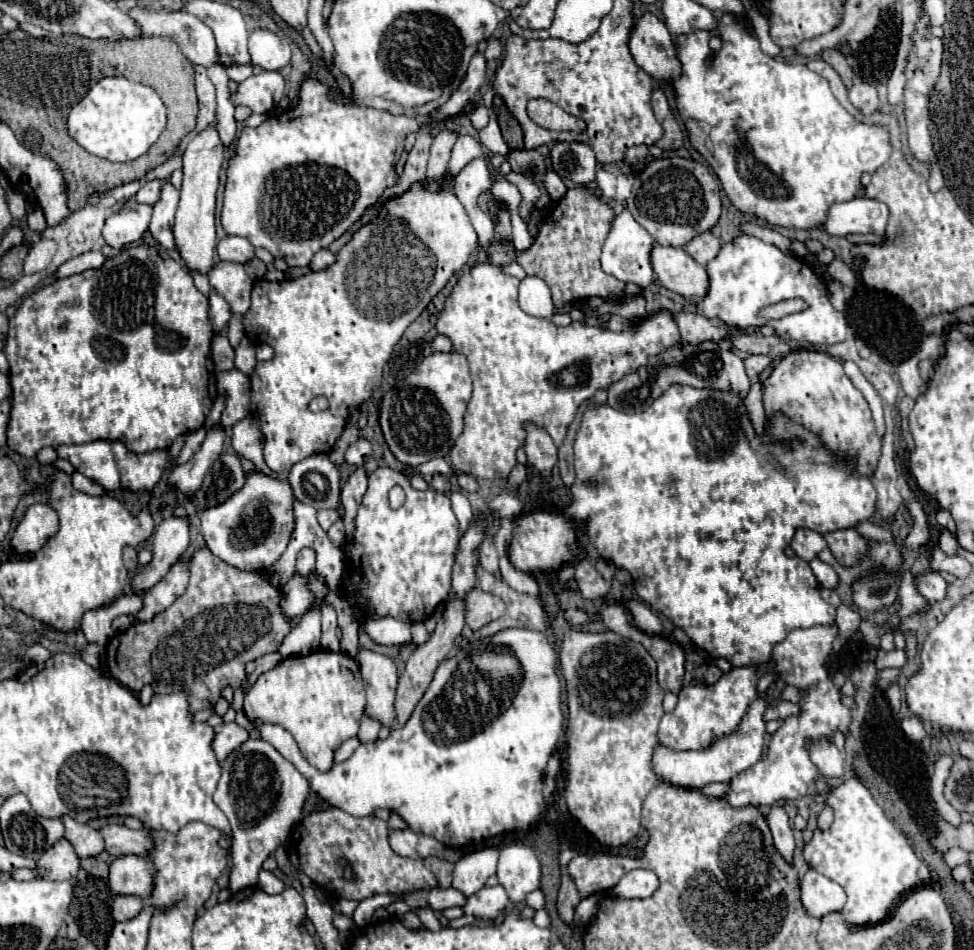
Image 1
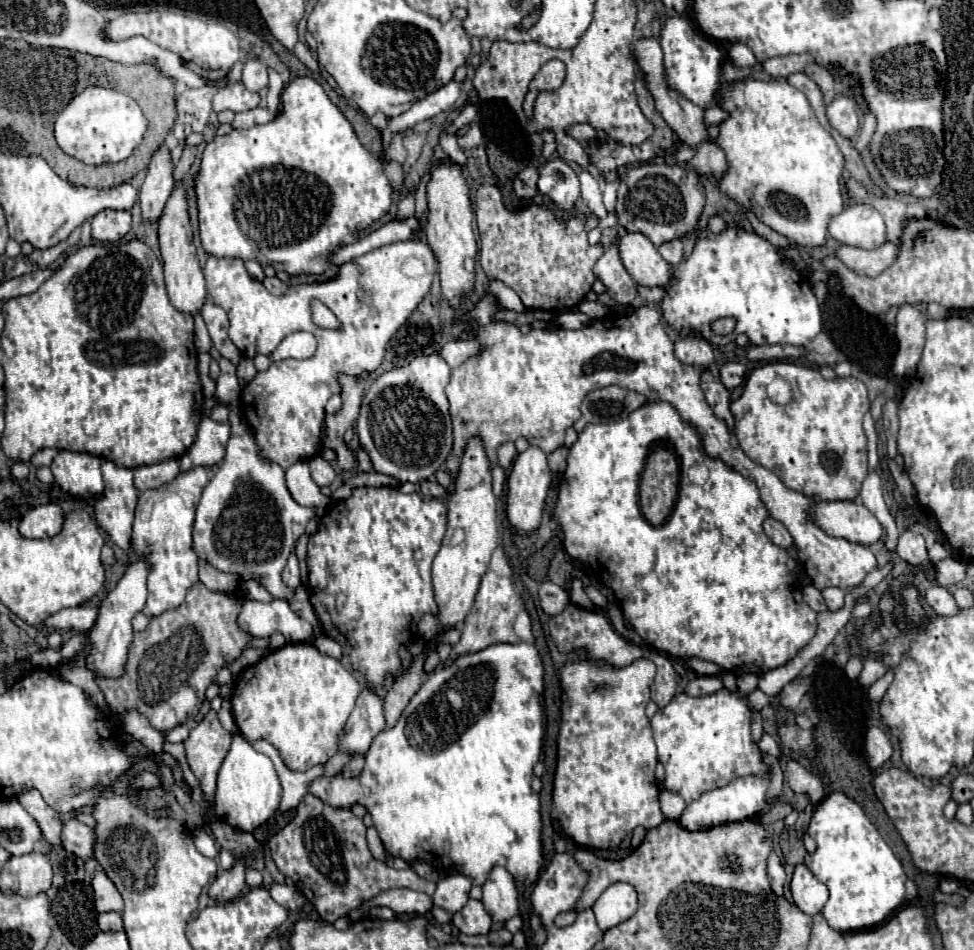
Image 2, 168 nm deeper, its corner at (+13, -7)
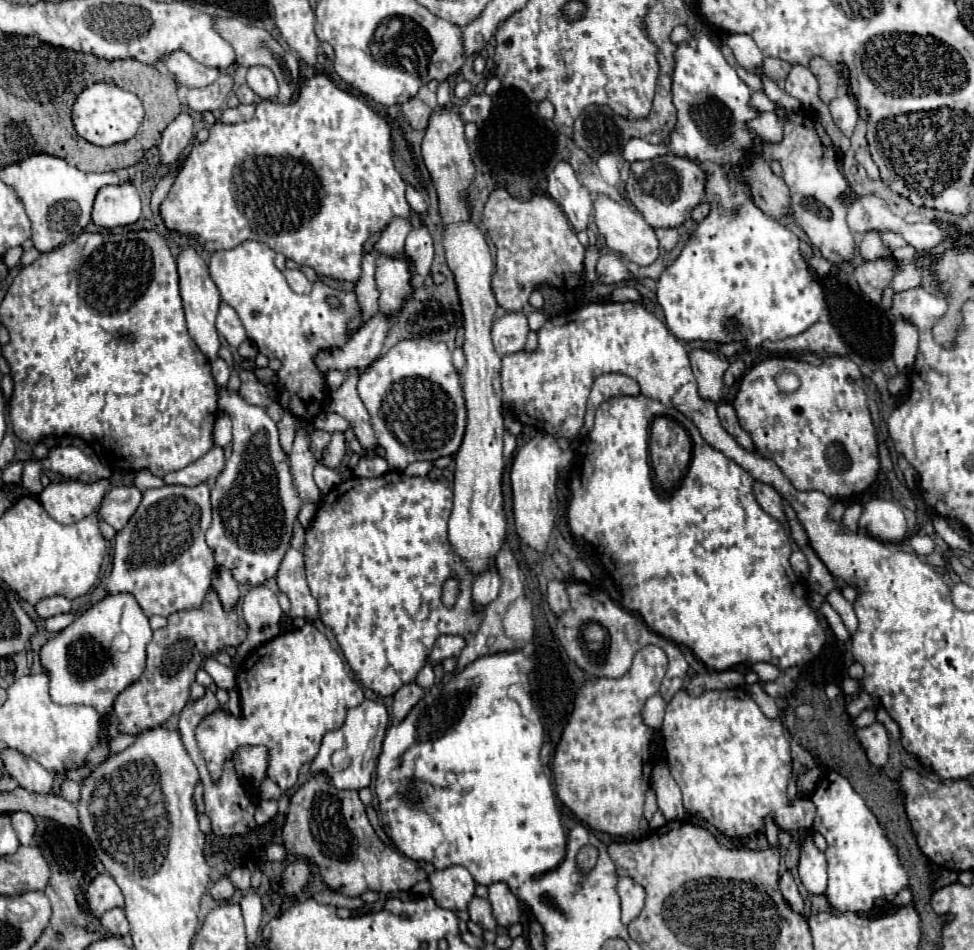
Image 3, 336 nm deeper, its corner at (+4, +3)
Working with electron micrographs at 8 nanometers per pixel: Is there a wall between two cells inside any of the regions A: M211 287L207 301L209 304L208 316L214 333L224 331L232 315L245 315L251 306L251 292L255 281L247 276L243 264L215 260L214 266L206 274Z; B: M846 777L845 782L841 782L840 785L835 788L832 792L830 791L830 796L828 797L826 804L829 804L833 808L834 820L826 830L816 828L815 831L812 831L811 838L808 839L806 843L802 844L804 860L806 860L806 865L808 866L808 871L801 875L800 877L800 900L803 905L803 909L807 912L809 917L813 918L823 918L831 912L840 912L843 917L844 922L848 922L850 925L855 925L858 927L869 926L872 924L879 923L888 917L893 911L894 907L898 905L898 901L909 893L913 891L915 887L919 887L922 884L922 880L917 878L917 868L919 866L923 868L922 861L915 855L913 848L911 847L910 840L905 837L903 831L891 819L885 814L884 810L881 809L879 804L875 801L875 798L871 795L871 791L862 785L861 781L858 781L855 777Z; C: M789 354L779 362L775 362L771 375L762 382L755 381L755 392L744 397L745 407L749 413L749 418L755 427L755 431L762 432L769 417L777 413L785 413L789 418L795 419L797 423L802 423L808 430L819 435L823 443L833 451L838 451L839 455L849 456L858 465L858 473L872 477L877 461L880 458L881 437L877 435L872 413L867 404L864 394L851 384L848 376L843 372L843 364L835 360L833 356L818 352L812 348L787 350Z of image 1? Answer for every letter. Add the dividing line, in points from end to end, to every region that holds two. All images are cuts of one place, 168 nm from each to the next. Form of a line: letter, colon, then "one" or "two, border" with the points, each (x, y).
A: two, border (211, 287), (214, 287), (226, 299), (232, 314)
B: two, border (808, 867), (816, 869), (841, 886), (846, 899), (840, 911)
C: two, border (763, 382), (762, 404), (767, 419)

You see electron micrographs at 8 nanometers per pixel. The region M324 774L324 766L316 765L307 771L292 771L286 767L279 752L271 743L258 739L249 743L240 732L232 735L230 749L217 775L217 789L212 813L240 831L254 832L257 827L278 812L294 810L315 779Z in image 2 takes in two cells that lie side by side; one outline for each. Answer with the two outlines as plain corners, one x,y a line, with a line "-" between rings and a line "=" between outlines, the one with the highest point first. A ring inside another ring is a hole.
240,732
232,735
230,749
217,775
212,813
240,831
254,832
273,818
282,797
282,787
270,758
256,751
=
258,739
251,743
252,747
260,753
270,758
276,768
280,786
282,787
282,797
278,805
278,812
294,810
302,800
302,796
307,793
307,789
315,779
319,779
324,774
324,766
316,765
307,771
292,771
286,767
279,752
271,743

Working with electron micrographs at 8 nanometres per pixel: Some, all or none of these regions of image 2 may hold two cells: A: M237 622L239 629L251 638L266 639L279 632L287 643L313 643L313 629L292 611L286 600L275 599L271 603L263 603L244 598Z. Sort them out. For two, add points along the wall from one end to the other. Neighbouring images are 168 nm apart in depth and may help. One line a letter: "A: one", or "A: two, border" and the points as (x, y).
A: one

